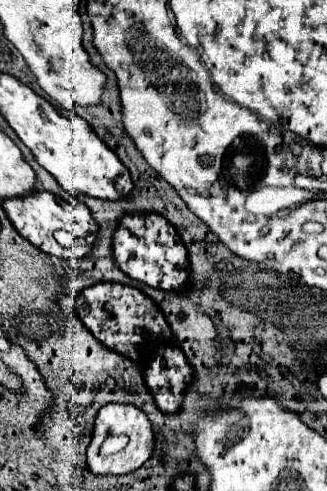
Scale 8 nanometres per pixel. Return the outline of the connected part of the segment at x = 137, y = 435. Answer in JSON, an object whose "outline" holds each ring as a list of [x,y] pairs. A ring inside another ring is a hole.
{"outline":[[[111,403],[99,409],[97,417],[95,417],[95,425],[93,425],[93,433],[91,433],[91,443],[87,447],[87,467],[91,473],[95,475],[125,475],[131,473],[135,469],[139,469],[153,453],[153,429],[149,419],[145,417],[145,413],[141,413],[141,409],[137,409],[135,405],[127,405],[127,403]],[[119,435],[127,435],[127,445],[113,453],[113,455],[101,455],[101,447],[107,441],[107,437],[119,437]]]}

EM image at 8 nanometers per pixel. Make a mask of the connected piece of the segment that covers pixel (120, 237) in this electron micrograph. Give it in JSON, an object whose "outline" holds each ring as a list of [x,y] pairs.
{"outline":[[[129,213],[117,221],[117,229],[113,231],[113,259],[115,265],[129,277],[135,277],[155,289],[183,289],[189,273],[185,245],[181,245],[177,229],[157,213]]]}

